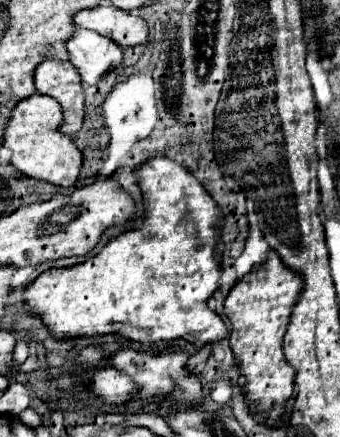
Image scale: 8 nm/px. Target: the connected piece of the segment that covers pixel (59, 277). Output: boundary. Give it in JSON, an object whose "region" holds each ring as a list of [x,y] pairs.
{"region":[[[164,156],[146,160],[136,172],[136,182],[144,198],[142,227],[109,240],[100,252],[82,264],[42,272],[32,284],[28,284],[24,292],[24,302],[28,304],[30,314],[38,316],[44,322],[54,340],[118,334],[130,342],[156,344],[182,338],[186,342],[192,342],[196,350],[222,340],[228,330],[222,318],[208,308],[208,298],[216,290],[218,278],[222,274],[222,266],[214,258],[222,222],[220,208],[186,168]]]}

